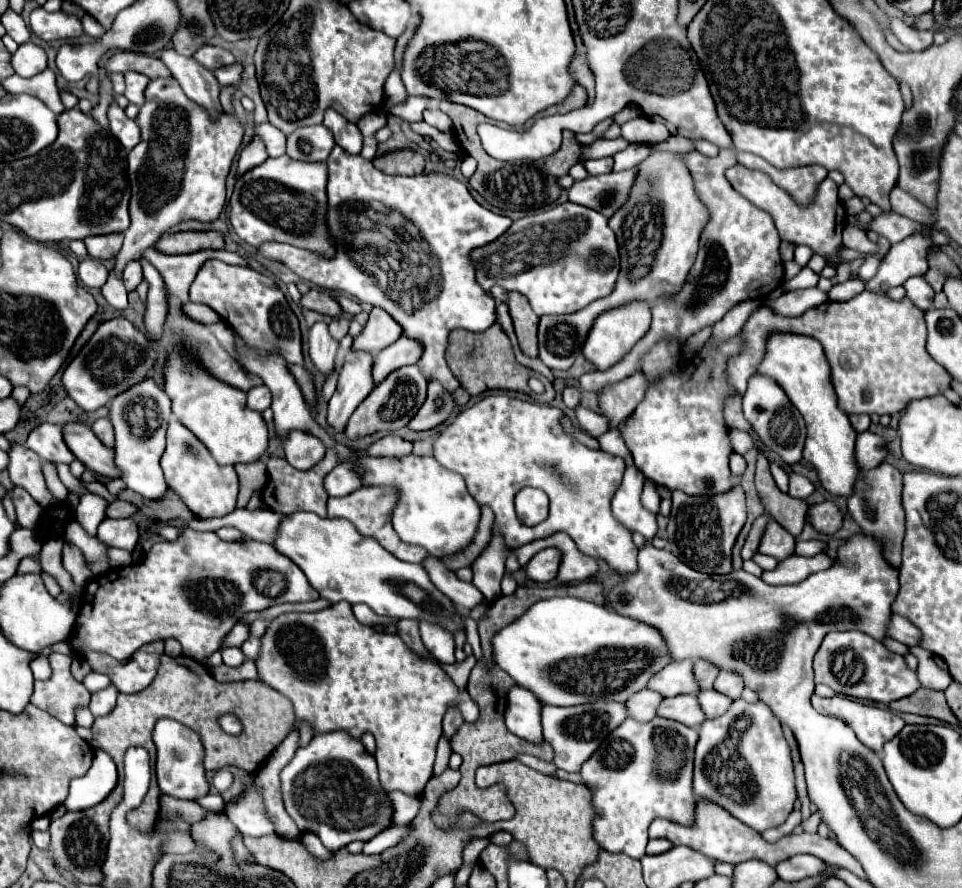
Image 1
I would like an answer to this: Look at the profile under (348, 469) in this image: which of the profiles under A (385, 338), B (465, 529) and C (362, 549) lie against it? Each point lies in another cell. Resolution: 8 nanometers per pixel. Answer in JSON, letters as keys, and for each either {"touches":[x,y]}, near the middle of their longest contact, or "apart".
{"A":"apart","B":{"touches":[359,471]},"C":"apart"}

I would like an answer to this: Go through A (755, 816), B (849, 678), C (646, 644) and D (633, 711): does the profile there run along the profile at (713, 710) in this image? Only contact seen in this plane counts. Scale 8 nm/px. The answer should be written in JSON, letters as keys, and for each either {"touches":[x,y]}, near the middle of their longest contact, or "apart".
{"A":{"touches":[722,713]},"B":"apart","C":"apart","D":"apart"}

